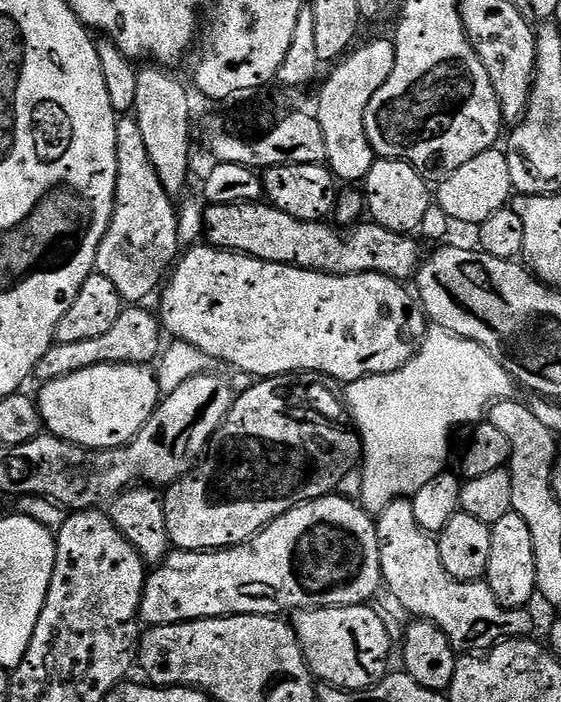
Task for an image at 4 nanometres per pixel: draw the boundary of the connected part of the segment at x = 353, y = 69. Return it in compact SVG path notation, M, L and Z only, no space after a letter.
M391 39L362 44L349 51L335 65L337 68L320 88L320 97L314 107L316 121L322 126L322 134L326 138L327 167L331 168L332 175L340 182L362 182L378 158L370 146L370 138L366 138L366 106L370 106L370 98L382 90L386 78L390 78L396 61L396 45Z

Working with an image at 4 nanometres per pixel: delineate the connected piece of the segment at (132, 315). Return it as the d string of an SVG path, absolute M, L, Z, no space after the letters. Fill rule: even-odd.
M128 306L118 318L118 322L114 322L114 326L108 333L100 335L99 338L89 338L87 342L53 343L52 348L46 350L46 354L42 354L34 376L37 381L47 382L99 364L148 366L161 355L160 336L162 337L162 325L153 313L151 316L144 306Z

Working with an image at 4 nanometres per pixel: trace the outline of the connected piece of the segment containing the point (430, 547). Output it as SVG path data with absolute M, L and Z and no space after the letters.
M398 498L375 517L383 587L412 615L446 634L457 654L484 654L505 640L527 637L532 628L531 611L504 608L486 582L467 584L446 574L436 540L418 526L411 499Z

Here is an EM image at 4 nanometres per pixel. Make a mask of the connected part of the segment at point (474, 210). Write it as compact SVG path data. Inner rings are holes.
M495 146L478 154L464 166L458 166L458 170L451 172L446 179L439 181L437 188L440 189L435 189L435 203L446 210L449 221L456 223L457 220L460 224L473 226L484 224L490 214L498 214L498 210L509 207L514 196L507 151Z

